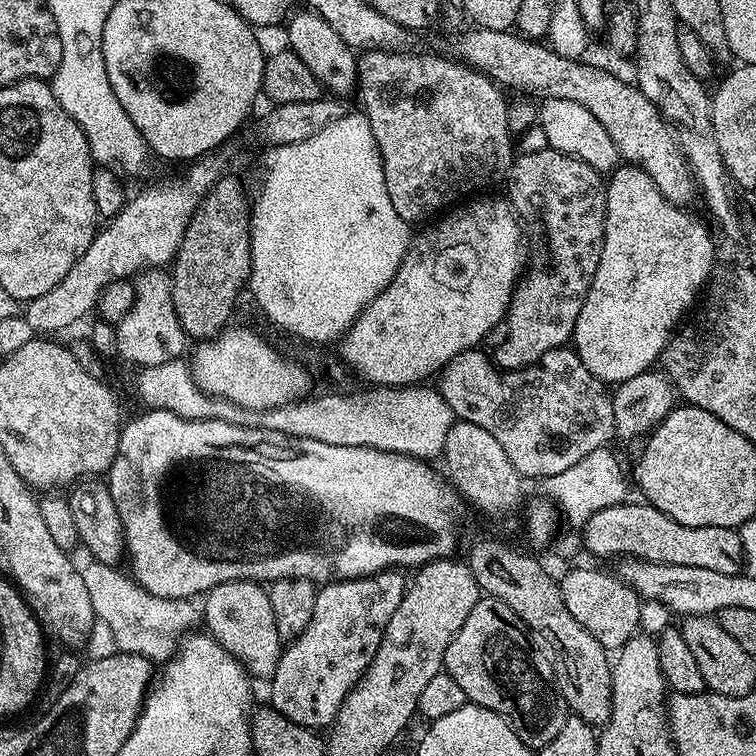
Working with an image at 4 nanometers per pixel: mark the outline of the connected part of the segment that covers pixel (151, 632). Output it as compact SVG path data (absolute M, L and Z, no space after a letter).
M85 555L83 559L78 567L90 597L90 606L94 606L96 618L106 622L114 634L117 649L145 656L153 662L170 660L180 641L197 627L197 605L191 599L158 598L158 594L150 594L150 590L143 588L129 575L124 573L123 576L119 567L98 562L90 555Z

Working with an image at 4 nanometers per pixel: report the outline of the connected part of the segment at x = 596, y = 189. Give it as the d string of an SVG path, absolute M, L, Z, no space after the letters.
M539 146L533 152L524 152L515 157L512 161L512 166L508 170L506 177L506 185L508 184L508 193L506 199L512 206L513 212L525 225L532 224L532 228L536 233L533 234L532 240L536 245L531 245L530 256L536 260L544 260L544 264L548 268L532 268L529 267L527 271L521 275L520 283L516 285L512 301L508 307L508 315L506 321L509 324L509 333L504 345L495 345L494 359L496 365L505 370L510 368L524 368L528 364L534 364L537 360L542 358L542 354L546 354L555 348L565 347L571 341L574 334L574 326L578 322L578 314L582 314L582 306L586 302L586 298L593 295L594 289L592 283L594 282L594 274L598 270L598 262L602 254L602 246L604 245L604 223L606 222L606 202L608 201L608 186L605 177L598 170L594 170L594 166L586 166L586 162L582 162L578 158L574 158L570 154L562 154L558 150L547 146Z

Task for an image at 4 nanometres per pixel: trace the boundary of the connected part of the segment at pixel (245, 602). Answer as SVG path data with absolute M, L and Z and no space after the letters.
M231 580L212 588L203 600L200 612L208 634L236 657L255 679L271 679L283 652L284 641L275 625L267 589L257 581Z

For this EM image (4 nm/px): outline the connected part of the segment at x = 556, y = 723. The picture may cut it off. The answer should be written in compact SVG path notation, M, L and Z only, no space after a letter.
M485 595L478 601L474 610L470 610L470 618L462 622L462 630L454 634L444 655L443 671L449 672L454 682L462 686L465 697L471 703L486 710L494 710L494 714L502 717L514 730L514 734L522 738L527 748L539 750L546 746L546 742L550 742L550 738L554 738L554 734L562 730L562 722L566 722L570 715L568 704L556 688L552 663L548 661L547 655L530 639L530 633L522 618L518 618L518 614L514 614L514 610L506 606L506 602L495 600L492 596Z

